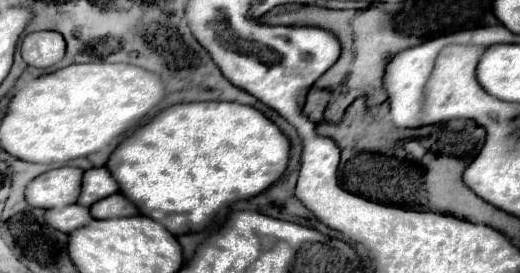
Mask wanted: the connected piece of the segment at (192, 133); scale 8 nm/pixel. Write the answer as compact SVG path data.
M217 101L173 105L143 127L147 129L137 129L113 151L107 169L119 183L119 191L139 207L141 215L159 221L173 235L203 231L235 201L251 199L269 189L289 165L289 139L273 121L249 105Z

